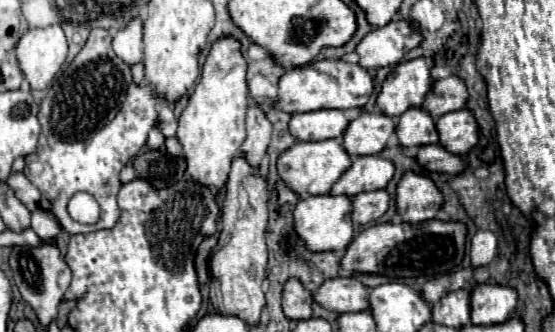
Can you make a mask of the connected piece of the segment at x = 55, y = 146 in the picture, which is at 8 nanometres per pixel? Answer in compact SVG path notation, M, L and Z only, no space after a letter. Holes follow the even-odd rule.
M93 29L87 43L79 51L79 55L73 59L73 63L67 65L67 69L53 81L51 89L47 91L45 99L41 101L41 135L39 135L39 145L35 155L31 157L33 163L25 163L23 173L27 179L39 189L41 193L41 209L51 211L57 219L59 225L67 233L91 233L97 229L111 229L121 217L119 205L117 205L117 193L121 189L119 181L119 171L123 169L125 163L129 163L141 147L147 143L149 131L157 125L157 101L151 101L153 97L139 97L139 101L133 101L133 77L131 77L131 67L125 65L111 49L111 33L103 29ZM85 191L97 199L101 205L101 217L95 225L81 225L73 221L67 215L67 203L69 199Z

